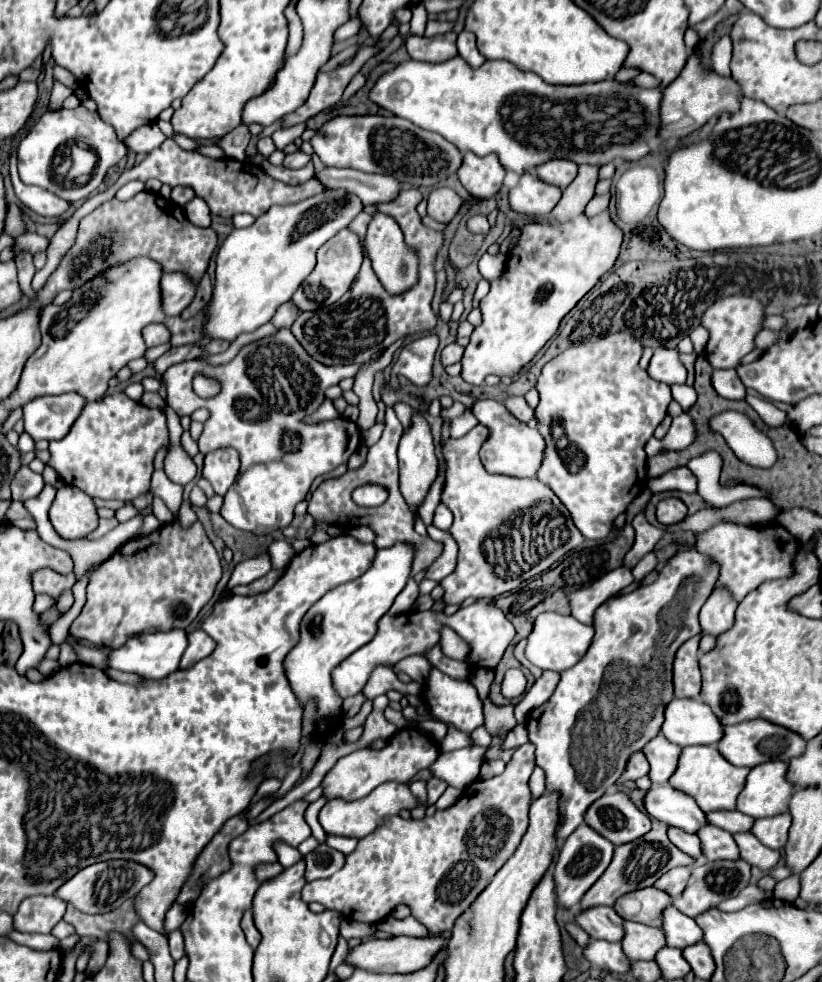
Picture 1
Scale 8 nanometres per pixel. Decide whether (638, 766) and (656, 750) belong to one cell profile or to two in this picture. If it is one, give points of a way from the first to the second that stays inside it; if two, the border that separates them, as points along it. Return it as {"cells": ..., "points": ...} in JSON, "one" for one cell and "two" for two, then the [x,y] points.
{"cells":"two","points":[[643,751],[646,755],[646,758],[648,759],[648,762],[650,763],[650,771],[648,772],[648,775]]}

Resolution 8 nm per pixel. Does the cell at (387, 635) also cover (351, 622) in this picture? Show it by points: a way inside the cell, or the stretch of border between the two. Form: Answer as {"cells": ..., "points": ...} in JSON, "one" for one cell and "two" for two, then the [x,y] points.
{"cells":"two","points":[[343,701],[336,694],[331,681],[334,668],[356,652],[356,650],[368,644],[376,636],[379,621],[388,613]]}

